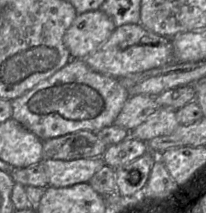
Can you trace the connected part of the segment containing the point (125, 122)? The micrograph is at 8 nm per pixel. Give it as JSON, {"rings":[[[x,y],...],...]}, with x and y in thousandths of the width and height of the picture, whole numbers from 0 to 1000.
{"rings":[[[670,441],[631,451],[553,582],[636,620],[709,568],[777,502],[757,455]]]}

